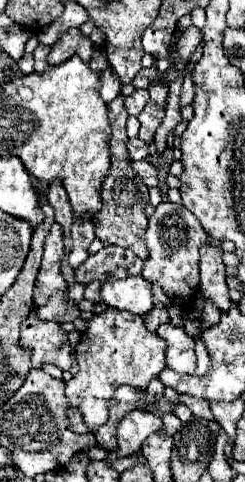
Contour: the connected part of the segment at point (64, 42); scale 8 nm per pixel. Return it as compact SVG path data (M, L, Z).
M72 28L72 30L64 32L58 38L58 42L52 46L48 62L54 66L54 64L60 64L60 62L68 60L72 54L78 54L84 62L88 62L90 56L92 56L92 50L94 50L92 40L88 36L84 36L80 32L80 28Z

